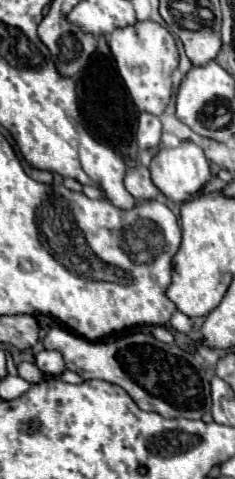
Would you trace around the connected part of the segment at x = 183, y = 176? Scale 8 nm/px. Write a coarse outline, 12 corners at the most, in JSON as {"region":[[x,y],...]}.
{"region":[[184,140],[152,158],[154,184],[174,202],[210,180],[202,148]]}

